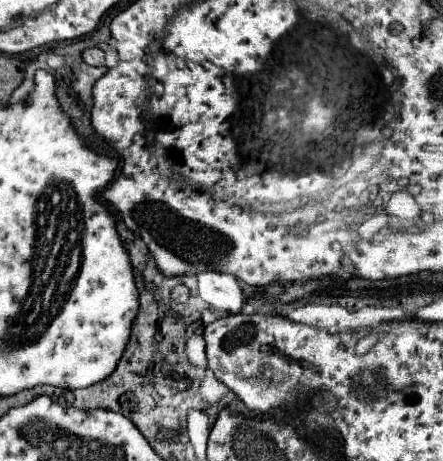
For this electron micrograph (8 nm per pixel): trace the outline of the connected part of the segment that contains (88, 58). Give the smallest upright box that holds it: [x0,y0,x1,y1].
[82,48,104,66]

